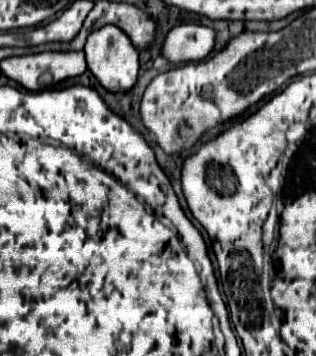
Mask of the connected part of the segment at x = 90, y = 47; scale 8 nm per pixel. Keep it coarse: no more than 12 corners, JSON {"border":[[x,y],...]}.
{"border":[[116,25],[90,33],[88,69],[108,91],[138,77],[138,49]]}

